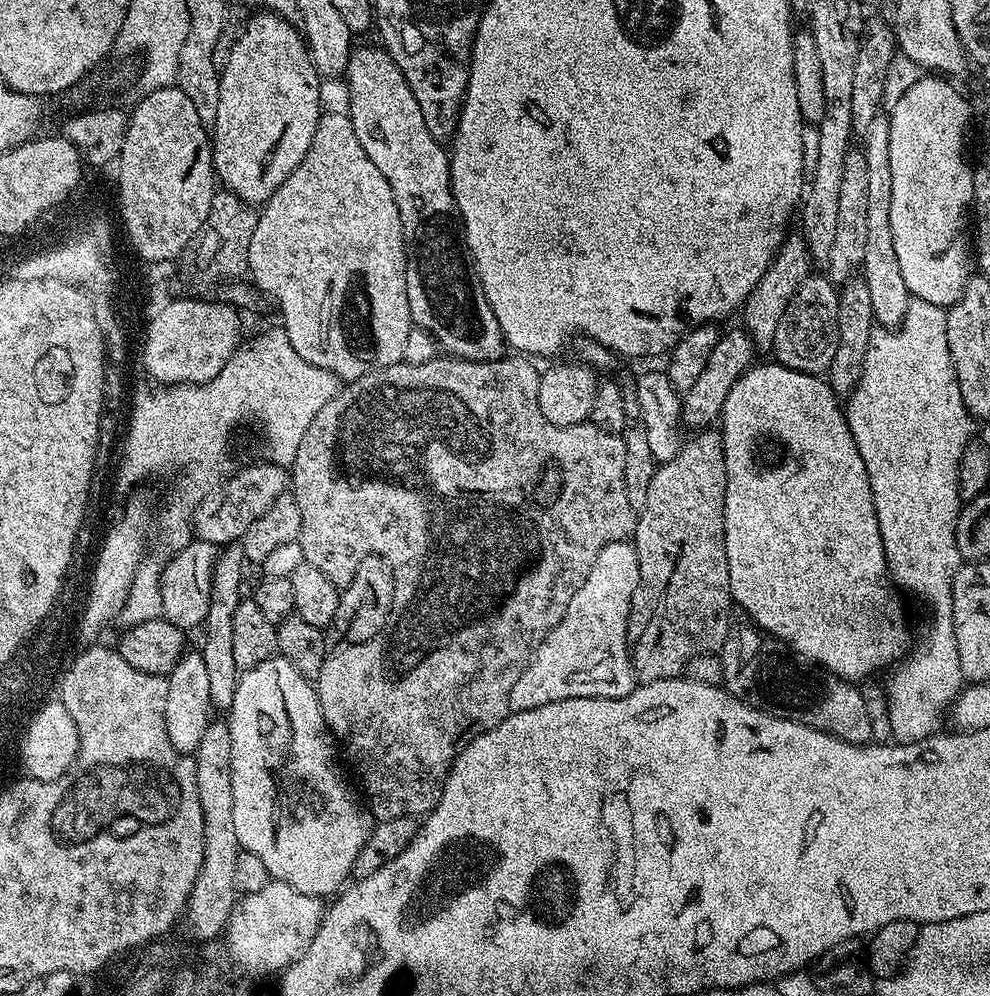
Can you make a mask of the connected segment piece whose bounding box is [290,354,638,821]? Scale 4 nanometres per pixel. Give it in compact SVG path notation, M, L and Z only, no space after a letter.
M505 354L498 360L443 359L435 358L418 365L401 362L345 383L336 396L330 398L330 402L326 402L326 406L322 406L322 410L318 410L318 414L314 414L314 422L310 422L306 434L302 434L302 443L298 446L298 454L294 454L290 458L290 491L298 502L298 510L302 514L302 530L300 531L299 541L305 561L318 566L318 570L322 570L322 574L326 574L326 578L330 578L330 582L334 582L337 586L347 586L350 578L354 578L354 574L358 570L358 562L362 562L362 558L382 556L392 568L392 577L396 583L394 602L392 603L392 619L388 621L386 629L388 648L380 648L377 652L360 652L364 650L352 650L356 652L333 651L322 662L322 670L317 674L314 681L316 697L322 706L322 714L324 715L326 726L342 745L342 752L346 760L346 755L348 755L349 761L347 760L347 763L350 765L350 768L350 763L352 763L353 770L358 775L364 776L365 793L363 792L363 795L366 797L367 807L377 821L393 820L403 816L423 818L435 808L436 801L440 798L442 782L448 777L448 771L452 769L452 763L456 761L460 751L486 730L497 728L512 712L510 690L514 690L514 682L518 682L518 678L522 678L526 666L531 662L532 656L538 650L538 646L542 646L542 642L550 634L550 630L554 630L554 626L558 626L558 622L562 622L562 618L570 606L570 598L574 598L574 594L578 594L578 586L582 586L582 582L586 582L586 578L594 566L594 558L598 558L600 551L606 546L610 546L610 542L628 540L636 531L636 521L638 519L638 514L632 509L630 502L626 498L626 482L624 481L624 475L626 474L626 446L624 445L623 435L602 430L591 422L575 424L574 426L554 426L554 422L546 422L546 418L538 406L538 386L540 385L541 369L539 367L535 368L532 365L535 363L531 359L525 358L520 354Z

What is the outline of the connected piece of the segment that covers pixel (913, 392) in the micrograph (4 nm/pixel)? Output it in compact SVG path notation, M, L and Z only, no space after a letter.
M909 299L899 328L877 327L873 331L862 362L862 374L856 388L847 397L848 404L846 400L850 434L854 434L856 449L858 454L862 454L866 466L889 577L897 589L908 591L928 604L928 612L932 615L932 621L916 648L916 656L909 655L903 663L893 667L892 677L886 683L890 730L892 740L898 744L922 742L933 735L939 729L936 727L940 724L940 715L949 711L965 683L958 662L958 642L954 638L952 583L962 563L956 545L956 516L962 507L960 459L965 448L969 447L968 435L972 432L973 421L962 402L962 390L958 390L954 366L950 362L950 346L946 346L947 317L945 309L930 302Z

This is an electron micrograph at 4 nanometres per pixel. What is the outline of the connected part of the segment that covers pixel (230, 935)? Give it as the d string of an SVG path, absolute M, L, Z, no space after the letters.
M269 879L268 884L262 886L262 890L258 890L258 894L244 896L233 908L227 929L222 936L222 940L228 943L229 958L248 976L264 976L267 972L273 972L273 974L283 972L310 946L320 925L322 915L322 904L321 908L320 904L321 901L317 897L302 894L294 890L294 886L286 886L286 882L281 880Z

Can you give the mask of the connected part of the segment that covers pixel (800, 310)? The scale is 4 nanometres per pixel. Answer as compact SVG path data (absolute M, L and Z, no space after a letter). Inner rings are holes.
M809 274L798 286L794 298L790 298L790 306L786 306L782 322L778 322L772 343L775 363L811 376L827 373L830 362L834 362L834 350L838 350L840 293L827 275L816 275Z

